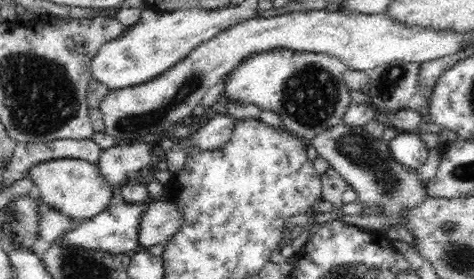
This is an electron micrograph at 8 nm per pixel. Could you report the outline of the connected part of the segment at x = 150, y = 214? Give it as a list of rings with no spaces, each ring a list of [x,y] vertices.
[[[148,200],[143,205],[144,214],[140,218],[138,233],[141,248],[148,249],[161,242],[168,242],[184,226],[186,216],[172,200]]]

